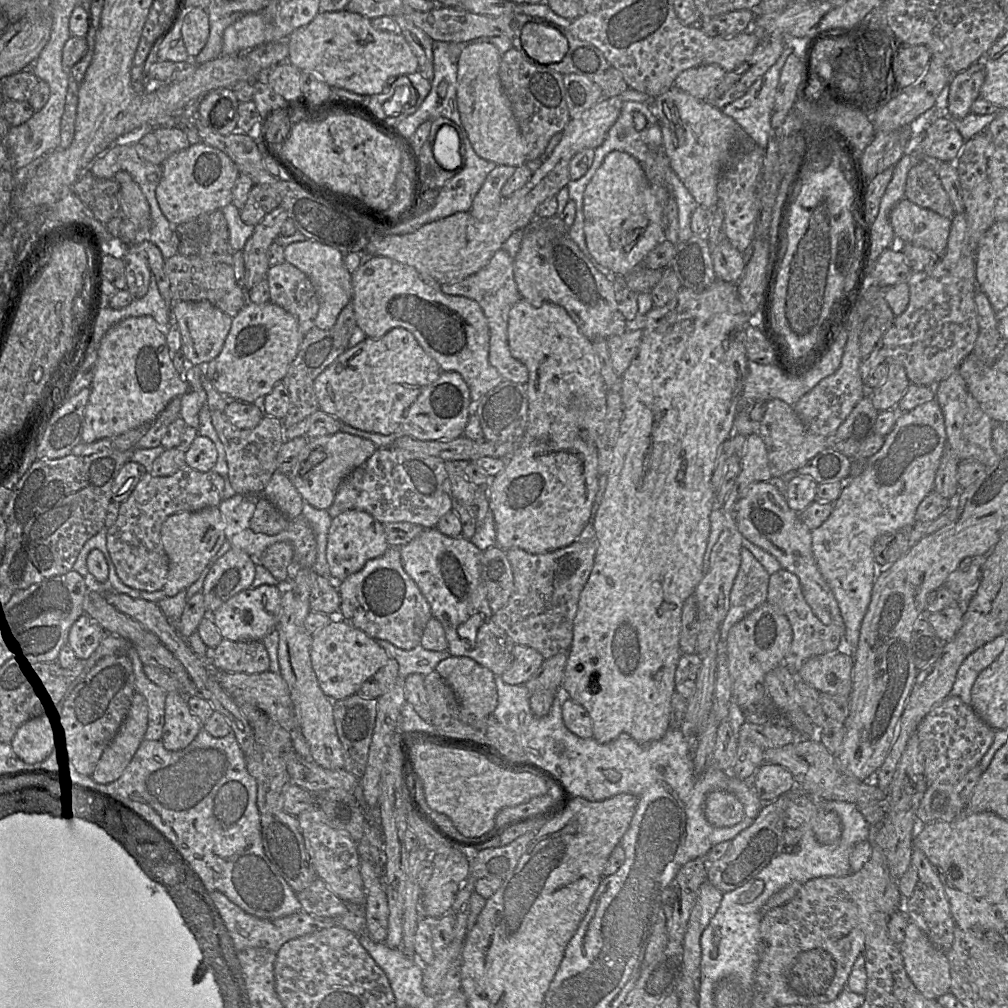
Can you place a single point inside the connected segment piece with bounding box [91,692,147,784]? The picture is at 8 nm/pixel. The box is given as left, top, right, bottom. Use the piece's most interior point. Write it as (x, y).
(117, 755)

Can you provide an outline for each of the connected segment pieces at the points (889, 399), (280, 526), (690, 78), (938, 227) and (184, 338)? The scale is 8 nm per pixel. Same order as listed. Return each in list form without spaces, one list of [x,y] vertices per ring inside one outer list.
[[[899,361],[888,364],[888,375],[885,382],[868,390],[873,406],[880,412],[897,409],[897,404],[907,390],[910,381],[904,366]]]
[[[263,496],[257,498],[256,508],[250,520],[255,533],[276,535],[288,528],[290,520]]]
[[[701,65],[681,72],[673,85],[697,99],[704,100],[723,80],[725,73],[718,65]]]
[[[907,197],[892,208],[889,218],[898,242],[925,247],[940,256],[945,252],[952,218],[922,208]]]
[[[175,301],[172,320],[178,323],[180,329],[181,351],[192,364],[200,365],[209,363],[220,354],[233,318],[209,301]]]

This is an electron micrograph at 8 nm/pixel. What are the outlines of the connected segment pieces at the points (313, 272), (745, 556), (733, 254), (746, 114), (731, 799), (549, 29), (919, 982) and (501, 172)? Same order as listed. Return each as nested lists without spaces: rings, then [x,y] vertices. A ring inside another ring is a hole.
[[[314,240],[295,242],[285,247],[285,261],[304,272],[312,282],[319,299],[315,326],[330,329],[342,309],[352,301],[352,275],[344,264],[344,255],[337,249]]]
[[[741,548],[741,565],[730,592],[729,610],[720,627],[718,650],[725,645],[729,630],[766,602],[770,575],[751,552]]]
[[[726,238],[711,250],[711,257],[717,279],[737,283],[745,269],[745,259]]]
[[[785,46],[777,61],[760,76],[737,100],[721,109],[763,149],[766,149],[771,132],[770,118],[775,104],[775,95],[781,69],[792,53]]]
[[[712,791],[707,794],[704,814],[707,821],[715,827],[730,827],[745,817],[742,803],[735,795],[726,791]]]
[[[528,22],[522,28],[521,42],[528,56],[542,66],[560,62],[568,51],[567,39],[551,24]]]
[[[909,922],[900,947],[904,966],[915,989],[928,999],[950,993],[950,962],[914,923]]]
[[[497,165],[488,174],[469,211],[474,218],[489,221],[497,215],[503,200],[501,189],[515,170],[514,166]]]

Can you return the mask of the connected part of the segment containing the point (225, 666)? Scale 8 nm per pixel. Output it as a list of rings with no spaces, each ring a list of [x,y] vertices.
[[[222,639],[213,649],[213,657],[208,660],[216,669],[224,672],[258,674],[269,670],[269,656],[262,641],[231,641]]]

